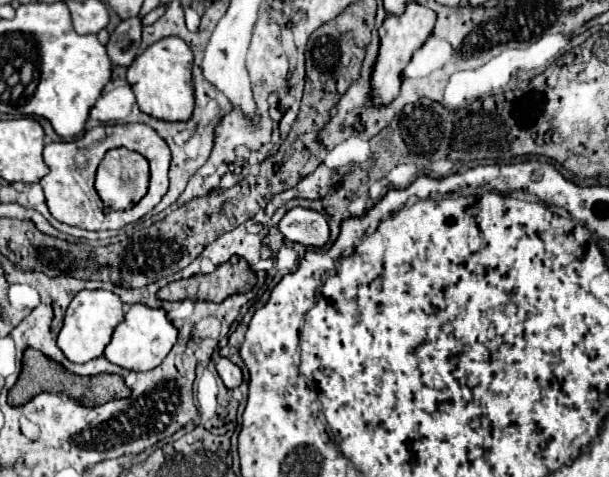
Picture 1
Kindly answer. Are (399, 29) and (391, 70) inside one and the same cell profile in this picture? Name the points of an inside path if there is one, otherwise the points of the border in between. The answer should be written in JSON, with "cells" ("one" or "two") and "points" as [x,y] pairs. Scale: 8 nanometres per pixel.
{"cells":"one","points":[[393,50]]}

